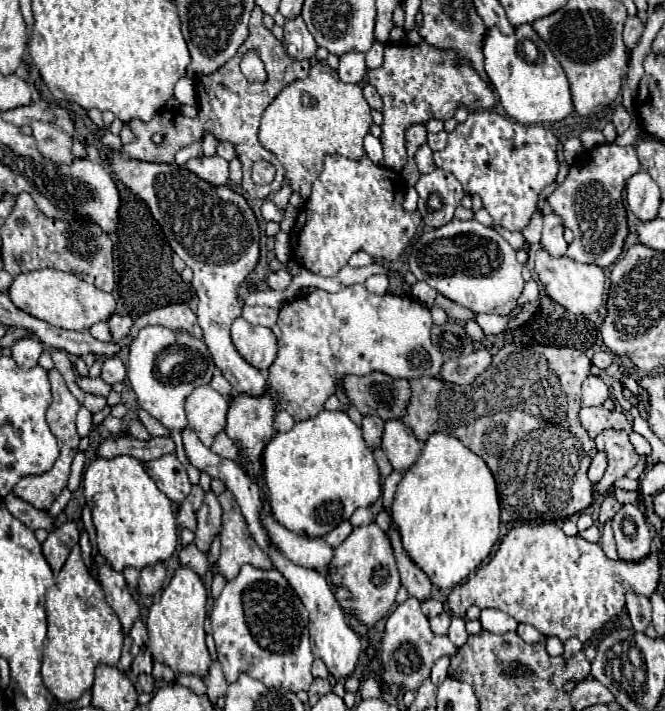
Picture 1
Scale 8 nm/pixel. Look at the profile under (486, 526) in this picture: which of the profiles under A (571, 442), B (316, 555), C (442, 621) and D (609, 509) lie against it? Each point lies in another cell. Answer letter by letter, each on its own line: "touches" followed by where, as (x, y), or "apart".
A: touches (479, 457)
B: apart
C: apart
D: apart

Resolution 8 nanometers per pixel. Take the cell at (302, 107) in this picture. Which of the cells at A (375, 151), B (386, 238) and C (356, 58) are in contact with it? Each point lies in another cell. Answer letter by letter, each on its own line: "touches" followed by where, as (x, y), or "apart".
A: touches (363, 144)
B: touches (323, 166)
C: touches (345, 81)

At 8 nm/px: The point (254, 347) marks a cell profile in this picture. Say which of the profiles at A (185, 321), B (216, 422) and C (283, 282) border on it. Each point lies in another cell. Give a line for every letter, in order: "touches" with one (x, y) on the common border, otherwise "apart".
A: apart
B: apart
C: apart

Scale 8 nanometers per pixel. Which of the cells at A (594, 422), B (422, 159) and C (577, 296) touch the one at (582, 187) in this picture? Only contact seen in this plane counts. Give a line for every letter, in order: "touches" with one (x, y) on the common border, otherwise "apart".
A: apart
B: apart
C: touches (583, 262)

